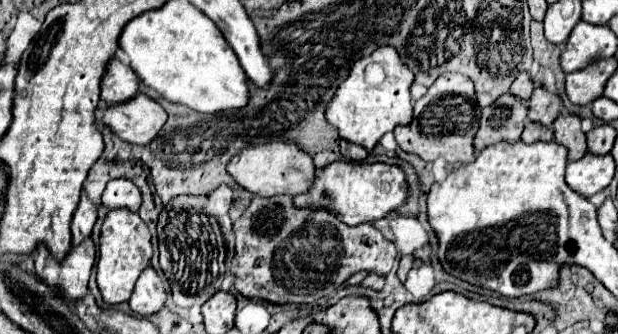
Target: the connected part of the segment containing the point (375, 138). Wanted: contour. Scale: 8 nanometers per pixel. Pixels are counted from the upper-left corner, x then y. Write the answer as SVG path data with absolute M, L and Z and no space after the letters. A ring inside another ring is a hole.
M391 45L379 47L369 57L361 57L353 63L349 77L337 87L333 99L327 103L325 117L339 131L341 139L351 141L371 151L387 131L393 131L397 125L411 123L413 119L411 115L413 105L411 105L411 95L409 95L411 83L413 83L413 73L409 71L407 65L403 65L395 47ZM371 61L377 61L379 65L383 65L385 79L381 85L365 83L365 67Z

